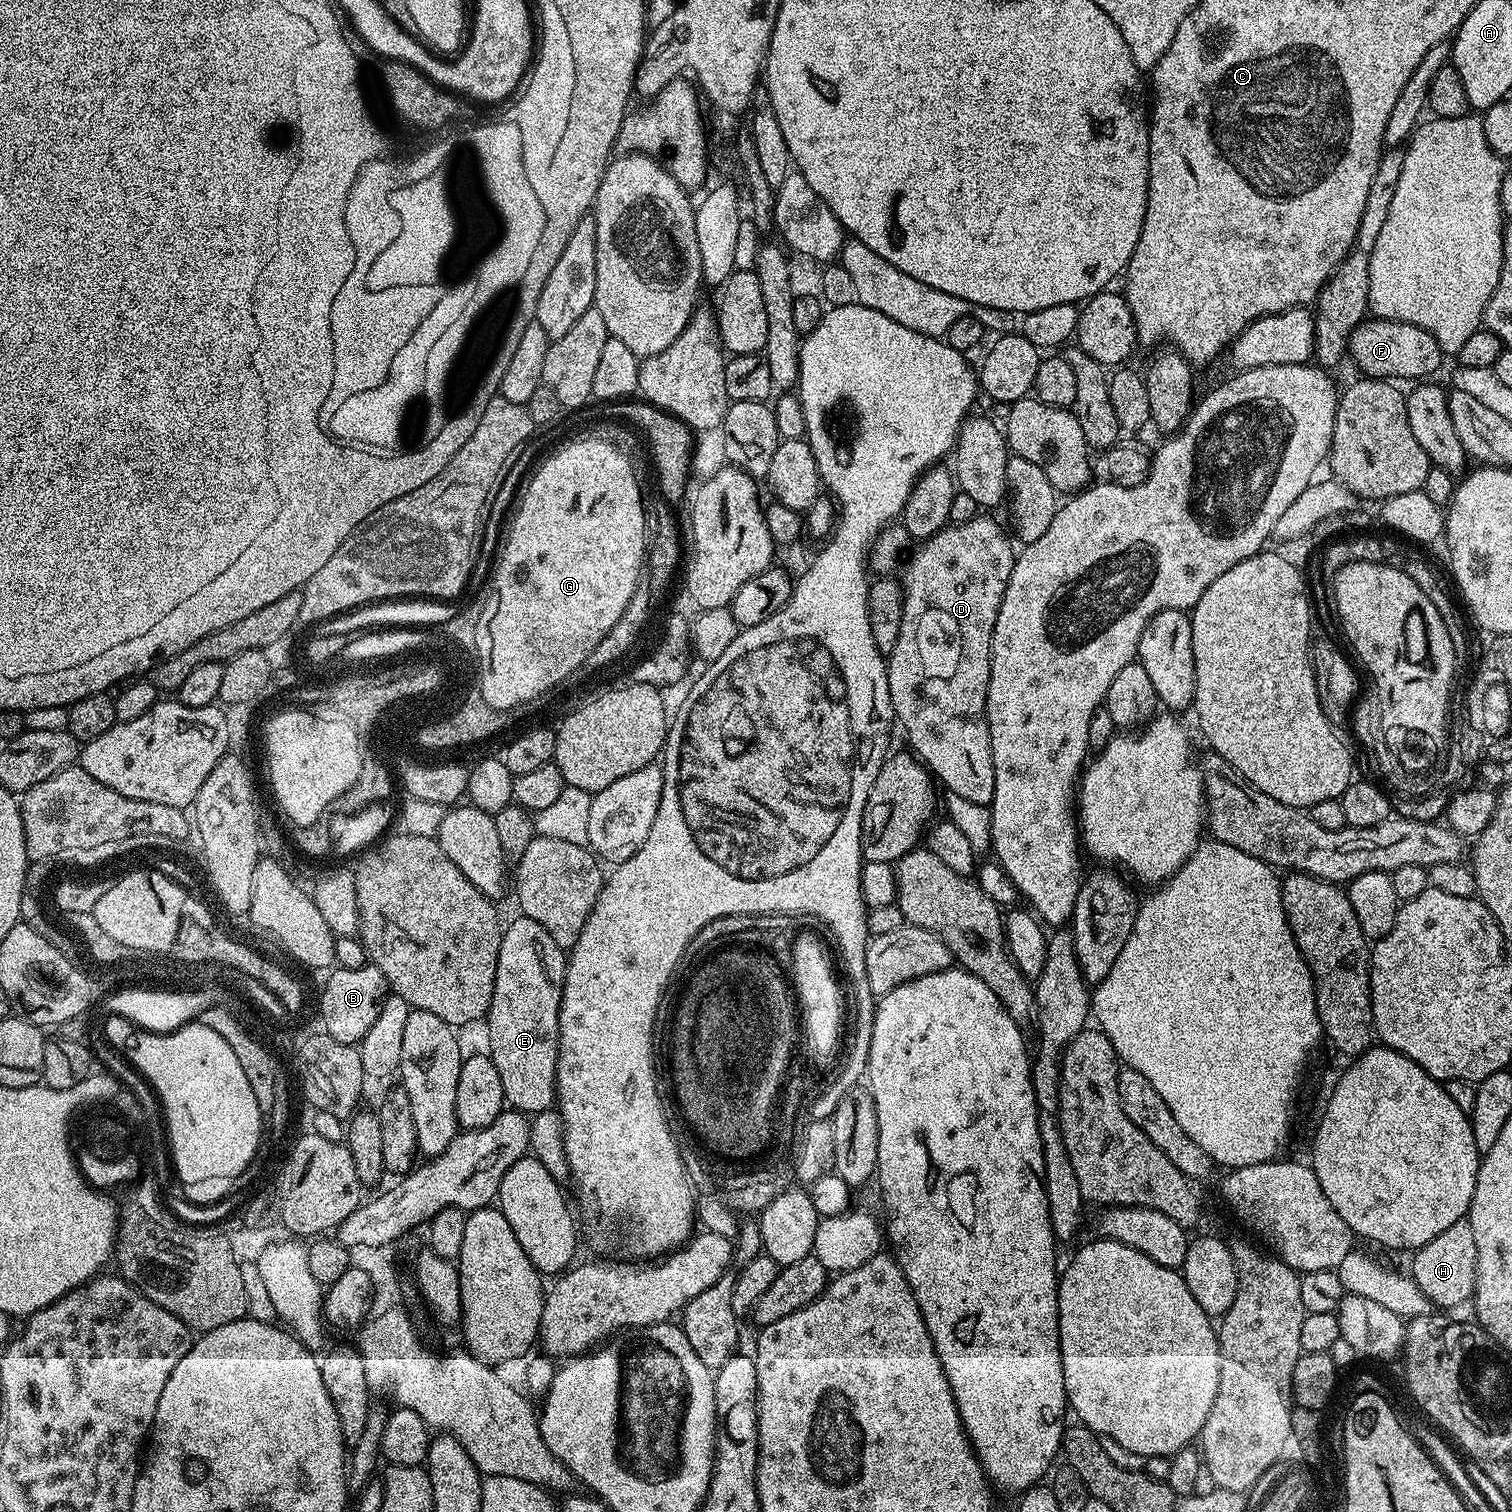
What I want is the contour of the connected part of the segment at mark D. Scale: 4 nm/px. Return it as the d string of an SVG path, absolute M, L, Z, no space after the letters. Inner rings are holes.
M977 514L970 522L949 523L923 541L920 549L905 562L904 573L898 576L904 589L902 626L886 663L892 711L912 743L911 751L941 785L944 783L949 788L951 795L966 798L966 802L991 805L994 762L984 707L990 682L994 622L1018 552L1008 541L1009 533L1004 533L988 516L991 515Z

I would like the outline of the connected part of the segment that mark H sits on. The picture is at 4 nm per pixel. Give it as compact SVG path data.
M1467 1218L1454 1222L1454 1226L1449 1226L1447 1230L1442 1230L1438 1238L1430 1238L1426 1246L1415 1249L1412 1260L1410 1275L1412 1280L1426 1294L1426 1298L1437 1309L1456 1308L1459 1304L1467 1305L1472 1299L1472 1294L1476 1290L1476 1263L1478 1262L1478 1250L1474 1247L1474 1233L1470 1231L1470 1222Z

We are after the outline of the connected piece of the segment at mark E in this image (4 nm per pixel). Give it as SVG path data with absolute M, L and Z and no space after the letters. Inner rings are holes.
M520 914L517 920L503 925L498 946L498 970L494 974L494 994L490 998L486 1025L488 1024L487 1055L491 1056L498 1078L502 1082L502 1094L509 1109L535 1114L553 1107L556 1100L556 1059L560 1049L561 980L568 968L565 949L550 938L550 934L534 918Z

